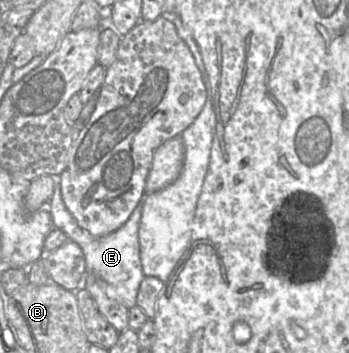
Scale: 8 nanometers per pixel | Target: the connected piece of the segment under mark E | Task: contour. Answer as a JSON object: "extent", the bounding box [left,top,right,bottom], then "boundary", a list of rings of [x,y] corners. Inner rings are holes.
{"extent":[49,176,145,308],"boundary":[[[52,176],[55,187],[54,193],[49,201],[49,210],[53,226],[63,231],[69,241],[77,243],[82,249],[86,261],[86,273],[95,274],[106,285],[106,293],[126,308],[137,306],[137,294],[140,284],[144,278],[139,243],[139,226],[142,216],[145,196],[137,205],[130,218],[116,231],[103,236],[95,237],[83,229],[66,208],[61,194],[60,176]]]}

